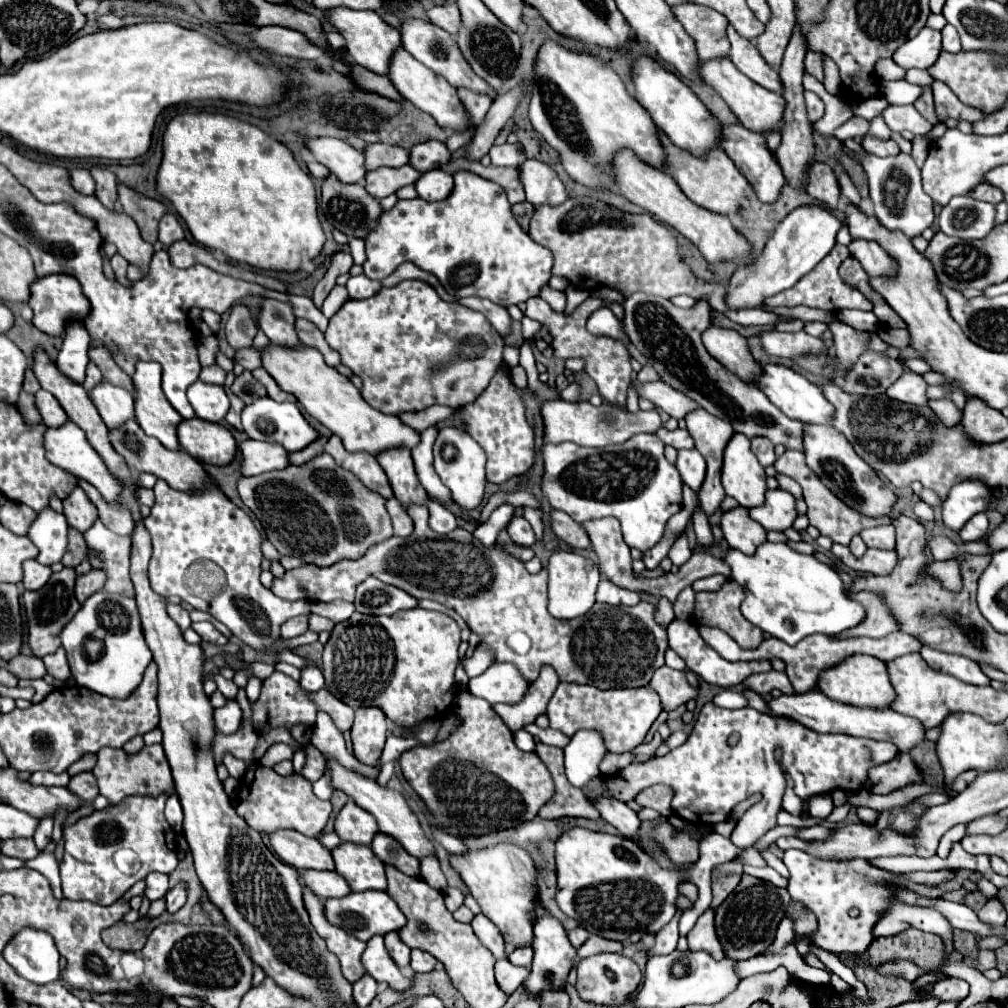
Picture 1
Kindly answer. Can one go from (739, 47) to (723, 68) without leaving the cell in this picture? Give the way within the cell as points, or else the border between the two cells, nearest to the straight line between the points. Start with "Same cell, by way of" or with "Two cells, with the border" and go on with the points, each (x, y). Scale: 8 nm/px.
Two cells, with the border (728, 56), (732, 63), (754, 83), (761, 85), (768, 91), (782, 94)

